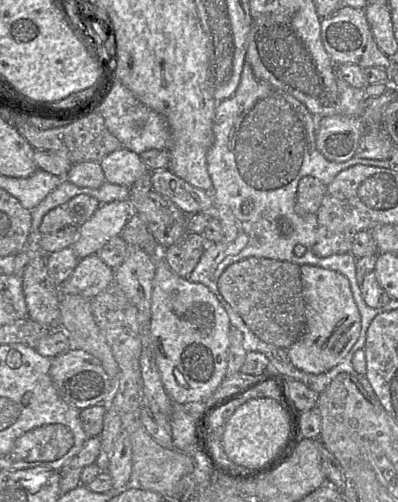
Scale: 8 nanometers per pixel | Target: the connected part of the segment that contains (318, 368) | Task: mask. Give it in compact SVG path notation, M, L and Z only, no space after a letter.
M300 266L305 303L306 328L286 352L291 363L310 374L329 371L348 354L360 334L360 314L348 279L341 273L318 266Z

